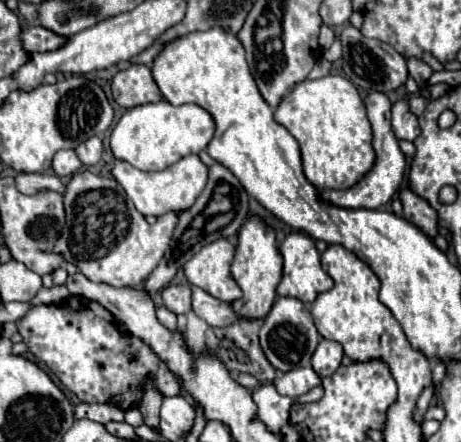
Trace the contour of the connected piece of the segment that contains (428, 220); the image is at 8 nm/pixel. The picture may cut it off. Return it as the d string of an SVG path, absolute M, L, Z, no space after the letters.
M401 190L399 198L403 202L405 218L413 222L417 228L421 228L433 240L437 236L437 212L429 206L429 202L419 198L411 190Z

